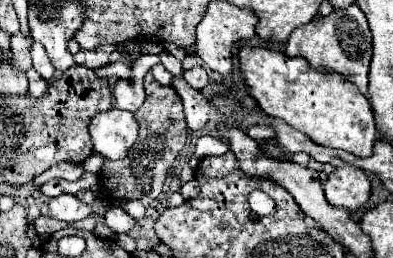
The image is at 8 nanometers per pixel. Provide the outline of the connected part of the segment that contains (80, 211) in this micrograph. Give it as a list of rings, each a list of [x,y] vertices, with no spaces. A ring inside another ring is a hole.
[[[61,194],[59,198],[51,198],[49,202],[49,216],[57,218],[57,220],[83,220],[91,214],[101,214],[101,224],[105,220],[105,212],[109,210],[109,204],[105,204],[105,208],[89,208],[87,204],[79,202],[75,196],[69,194]]]

